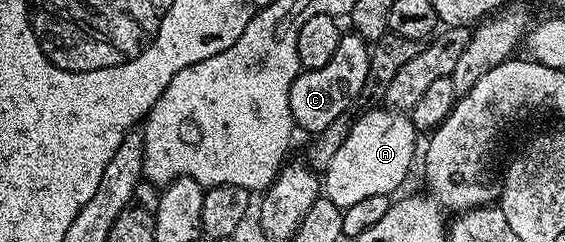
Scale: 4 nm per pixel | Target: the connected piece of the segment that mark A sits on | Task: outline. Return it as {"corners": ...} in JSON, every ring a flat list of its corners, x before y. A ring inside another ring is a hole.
{"corners":[[381,106,375,107,365,114,359,114,355,124,350,128,349,136,337,150,336,157,329,164,323,173,323,192,326,199,331,200,339,208,348,208,356,202,361,202,370,195,388,196,406,180,415,156,415,144,419,139,418,133,412,125,410,117,395,109,388,109]]}

